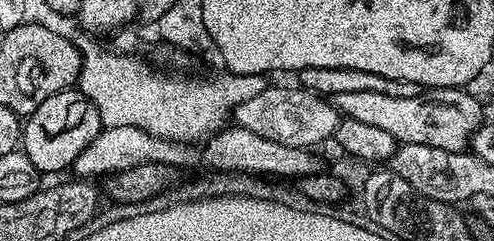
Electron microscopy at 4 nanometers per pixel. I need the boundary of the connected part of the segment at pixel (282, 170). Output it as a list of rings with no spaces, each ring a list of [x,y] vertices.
[[[232,125],[230,128],[222,128],[212,135],[204,143],[205,158],[217,169],[217,172],[240,172],[242,174],[252,174],[254,176],[270,176],[274,174],[277,180],[296,180],[306,178],[312,174],[322,173],[323,166],[316,158],[314,151],[309,148],[291,148],[291,144],[279,144],[275,140],[263,140],[263,136],[255,136],[255,132],[247,132],[239,125]]]

